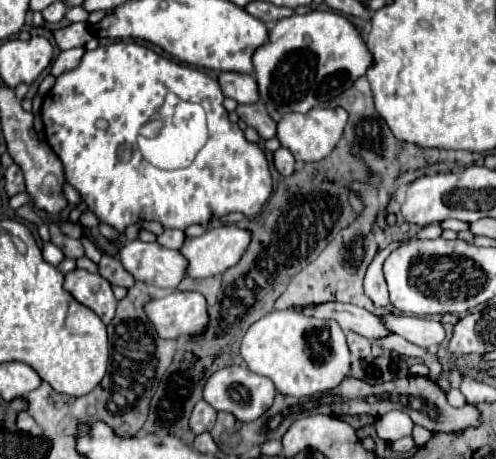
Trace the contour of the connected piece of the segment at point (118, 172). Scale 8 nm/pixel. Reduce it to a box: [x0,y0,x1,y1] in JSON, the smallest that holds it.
[42,42,272,232]

